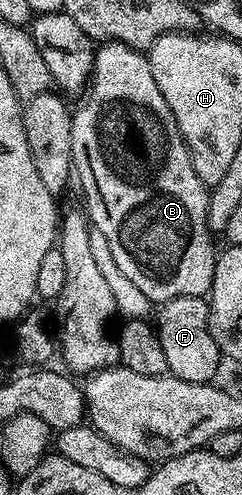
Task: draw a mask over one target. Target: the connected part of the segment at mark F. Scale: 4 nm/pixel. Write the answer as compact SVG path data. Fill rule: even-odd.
M198 295L174 297L159 304L154 315L154 326L158 341L162 341L162 350L166 357L168 374L182 381L195 383L212 383L220 371L222 352L214 333L210 329L209 300ZM160 311L160 312L159 312Z

